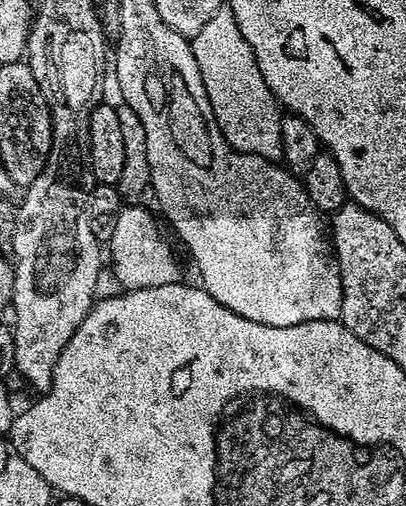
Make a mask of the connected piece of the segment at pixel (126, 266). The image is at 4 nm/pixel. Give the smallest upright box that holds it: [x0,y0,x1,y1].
[108,203,181,292]

